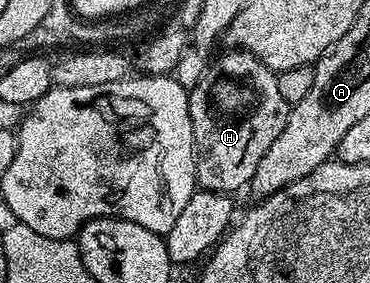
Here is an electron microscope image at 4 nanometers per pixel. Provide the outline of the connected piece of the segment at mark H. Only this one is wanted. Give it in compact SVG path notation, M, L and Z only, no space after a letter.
M224 51L220 58L213 60L205 69L203 75L198 79L198 83L192 88L188 94L188 106L190 107L190 123L192 124L192 143L196 146L196 183L201 190L209 193L223 193L225 195L235 194L235 189L240 189L251 182L254 171L258 171L258 163L262 163L262 155L266 155L266 151L270 151L270 143L274 143L274 139L278 139L278 135L282 135L282 131L286 127L286 119L290 112L290 107L286 103L286 99L282 99L282 95L278 92L278 79L276 73L270 70L260 62L257 57L245 53L243 51Z

